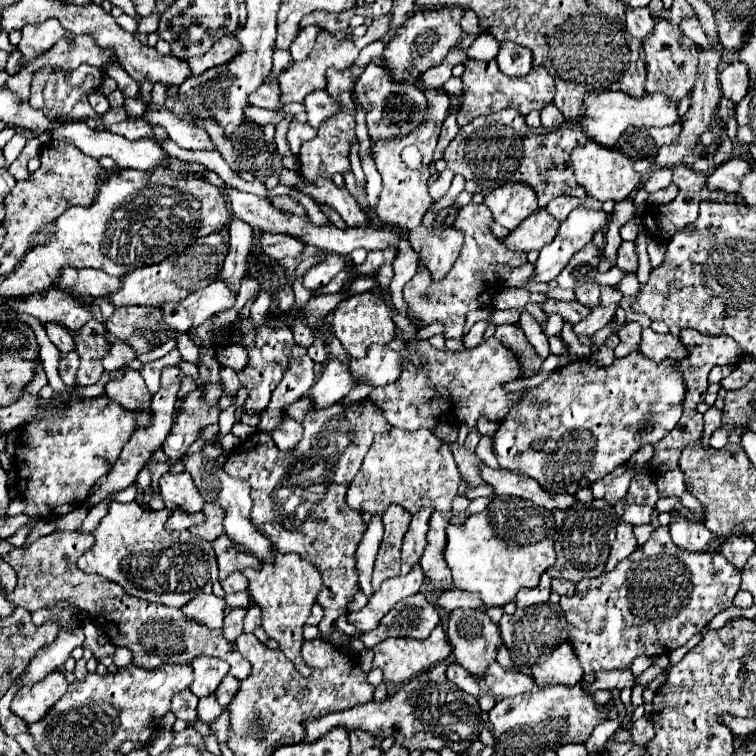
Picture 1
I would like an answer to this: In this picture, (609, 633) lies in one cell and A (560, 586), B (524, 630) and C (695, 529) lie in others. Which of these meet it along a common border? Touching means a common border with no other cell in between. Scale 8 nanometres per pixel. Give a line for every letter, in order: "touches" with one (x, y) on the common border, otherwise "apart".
A: touches (572, 593)
B: touches (566, 620)
C: touches (672, 539)

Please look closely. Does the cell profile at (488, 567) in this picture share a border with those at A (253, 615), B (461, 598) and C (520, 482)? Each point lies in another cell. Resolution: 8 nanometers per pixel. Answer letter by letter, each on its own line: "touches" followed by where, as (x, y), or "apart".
A: apart
B: touches (472, 592)
C: touches (525, 499)

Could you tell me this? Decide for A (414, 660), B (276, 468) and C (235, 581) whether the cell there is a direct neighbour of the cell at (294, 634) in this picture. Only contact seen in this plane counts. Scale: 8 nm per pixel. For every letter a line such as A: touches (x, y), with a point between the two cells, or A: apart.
A: apart
B: touches (308, 562)
C: touches (247, 579)

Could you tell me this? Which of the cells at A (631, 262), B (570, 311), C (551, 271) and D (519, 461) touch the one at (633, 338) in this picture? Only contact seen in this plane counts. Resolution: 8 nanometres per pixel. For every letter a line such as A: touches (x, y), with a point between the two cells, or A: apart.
A: apart
B: apart
C: apart
D: touches (627, 354)

